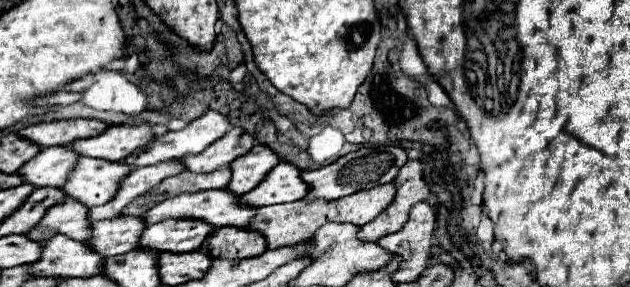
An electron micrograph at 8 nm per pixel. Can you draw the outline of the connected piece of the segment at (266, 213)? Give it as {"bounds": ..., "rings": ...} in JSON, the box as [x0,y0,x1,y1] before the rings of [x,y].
{"bounds":[248,182,396,250],"rings":[[[390,182],[390,184],[378,186],[374,190],[358,190],[350,196],[344,196],[338,200],[314,200],[314,202],[298,200],[298,202],[288,202],[282,206],[262,206],[248,228],[260,230],[266,236],[270,250],[280,248],[280,246],[298,244],[306,238],[312,238],[312,234],[328,222],[354,222],[354,224],[362,226],[362,224],[374,220],[382,210],[386,210],[386,206],[390,206],[390,202],[394,200],[394,190],[396,190],[396,186],[394,186],[394,182]]]}

